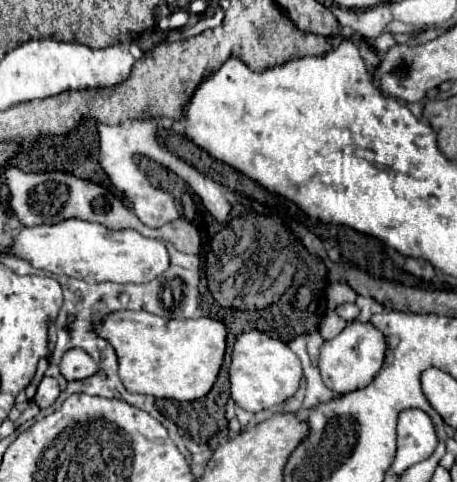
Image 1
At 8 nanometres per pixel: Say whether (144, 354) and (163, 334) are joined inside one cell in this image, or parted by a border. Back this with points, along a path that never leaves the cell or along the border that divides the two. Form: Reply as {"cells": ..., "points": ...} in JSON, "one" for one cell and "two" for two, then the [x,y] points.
{"cells":"one","points":[[145,343]]}

